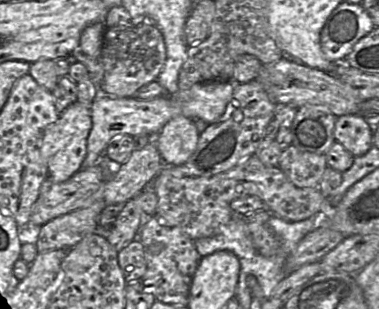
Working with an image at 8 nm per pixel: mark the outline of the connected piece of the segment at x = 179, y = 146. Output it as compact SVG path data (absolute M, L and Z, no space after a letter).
M177 115L156 134L157 149L163 162L179 166L188 161L198 144L198 130L193 120Z

